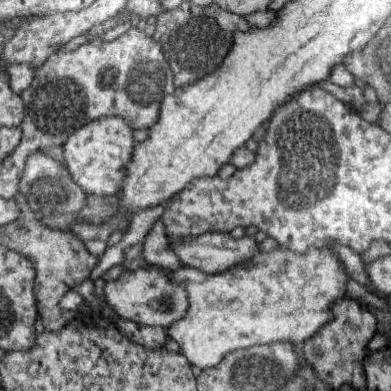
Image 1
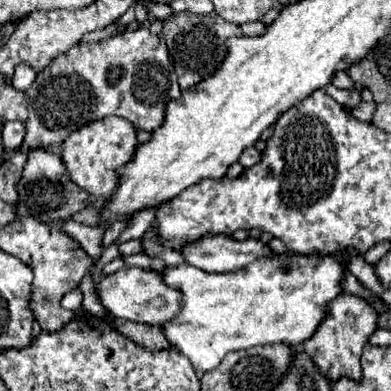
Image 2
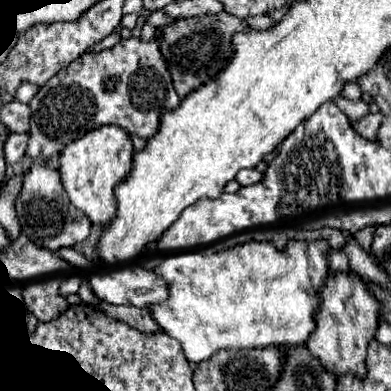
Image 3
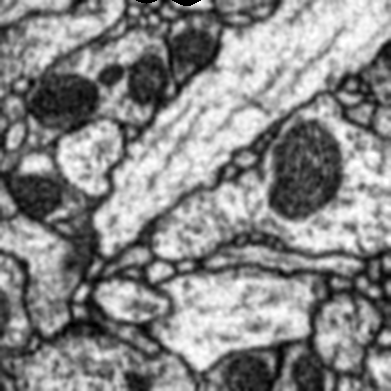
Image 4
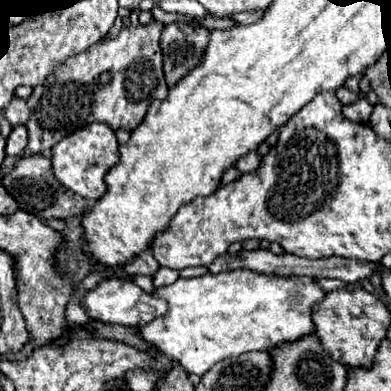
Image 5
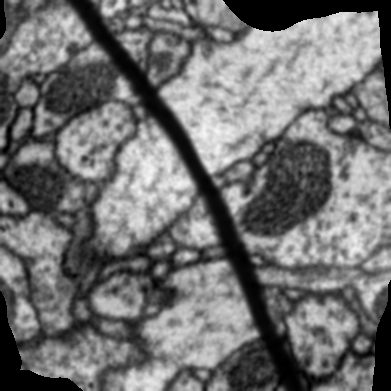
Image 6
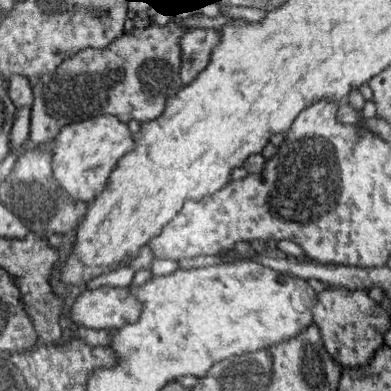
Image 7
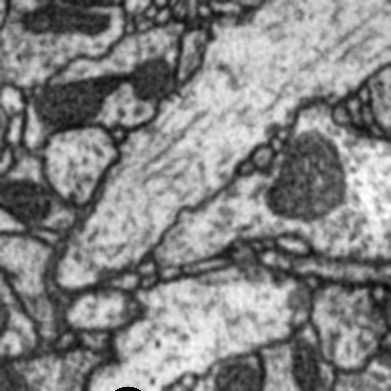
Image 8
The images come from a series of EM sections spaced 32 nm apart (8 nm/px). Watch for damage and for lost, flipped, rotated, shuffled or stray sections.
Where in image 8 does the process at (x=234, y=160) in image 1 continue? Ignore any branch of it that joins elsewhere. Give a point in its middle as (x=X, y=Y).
(x=262, y=158)

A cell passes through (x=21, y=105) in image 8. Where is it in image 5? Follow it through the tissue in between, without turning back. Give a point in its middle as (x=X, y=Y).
(x=18, y=113)

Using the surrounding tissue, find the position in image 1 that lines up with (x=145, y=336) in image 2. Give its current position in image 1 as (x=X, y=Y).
(x=143, y=336)

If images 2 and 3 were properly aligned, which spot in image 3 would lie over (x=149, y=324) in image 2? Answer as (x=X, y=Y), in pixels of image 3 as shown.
(x=142, y=307)

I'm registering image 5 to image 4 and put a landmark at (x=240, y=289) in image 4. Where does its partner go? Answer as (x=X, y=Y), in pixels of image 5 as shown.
(x=234, y=292)

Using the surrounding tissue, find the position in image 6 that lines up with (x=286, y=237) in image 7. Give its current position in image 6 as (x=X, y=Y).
(x=255, y=251)

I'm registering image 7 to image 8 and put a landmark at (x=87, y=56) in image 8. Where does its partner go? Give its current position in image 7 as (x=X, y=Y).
(x=93, y=48)

